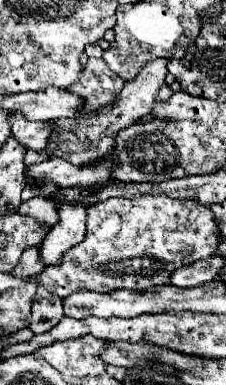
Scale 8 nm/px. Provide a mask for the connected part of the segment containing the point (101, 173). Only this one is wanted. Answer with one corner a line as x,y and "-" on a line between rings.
114,150
108,154
106,162
98,162
98,166
74,166
62,158
52,158
30,166
26,174
40,182
56,182
60,188
92,186
110,180
110,158
114,158

